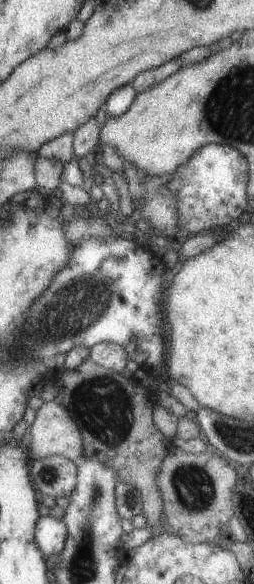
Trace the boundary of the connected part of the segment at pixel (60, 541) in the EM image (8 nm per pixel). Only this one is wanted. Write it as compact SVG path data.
M41 516L35 524L35 543L39 545L46 559L49 556L60 554L67 541L67 525L63 519Z

